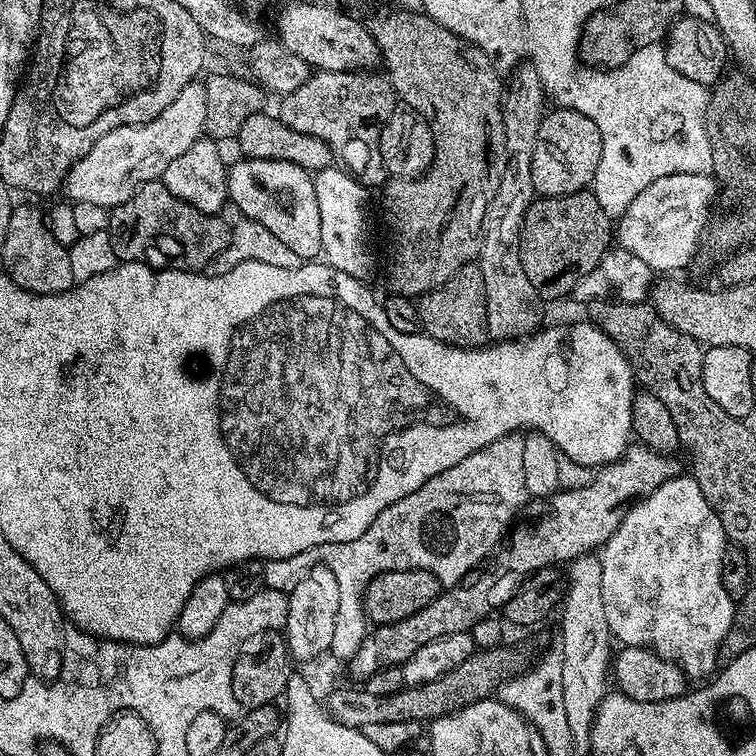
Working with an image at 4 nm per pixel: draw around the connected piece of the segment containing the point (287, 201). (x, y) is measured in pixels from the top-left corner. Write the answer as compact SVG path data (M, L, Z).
M242 158L228 171L229 201L249 220L256 220L301 261L317 259L322 251L320 212L313 175L285 160Z

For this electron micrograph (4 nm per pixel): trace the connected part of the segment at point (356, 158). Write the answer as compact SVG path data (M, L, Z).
M376 70L363 72L321 72L313 71L298 89L286 93L280 100L278 115L290 130L298 130L302 134L314 134L314 138L322 138L326 146L330 146L333 157L346 169L347 173L356 177L368 190L379 189L389 179L380 153L380 135L382 126L390 118L390 114L398 107L398 97L387 75Z

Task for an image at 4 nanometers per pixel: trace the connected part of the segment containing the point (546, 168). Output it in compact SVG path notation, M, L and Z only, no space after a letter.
M559 106L545 111L532 159L532 190L537 197L585 191L598 170L598 162L602 162L602 134L598 134L598 126L586 114Z

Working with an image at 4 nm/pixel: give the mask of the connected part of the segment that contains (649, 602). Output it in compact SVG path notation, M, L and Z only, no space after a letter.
M691 474L676 476L673 480L668 480L662 486L658 486L649 496L637 500L629 508L626 518L622 518L622 526L618 526L618 530L614 530L614 534L607 540L599 553L600 565L602 566L602 606L606 606L606 622L613 637L621 645L629 648L654 649L662 659L677 664L684 672L685 677L691 678L693 681L695 681L694 679L703 681L705 678L711 677L718 668L720 646L726 638L726 634L732 628L733 620L737 619L738 616L737 605L730 594L727 593L726 587L723 586L722 570L725 551L726 537L722 522L710 506L710 502L706 502L706 494L702 494L698 482Z

